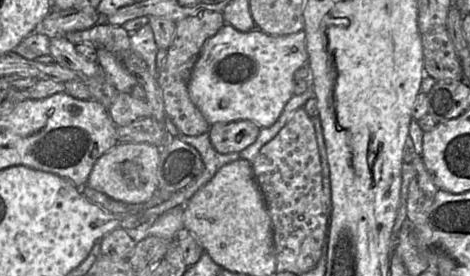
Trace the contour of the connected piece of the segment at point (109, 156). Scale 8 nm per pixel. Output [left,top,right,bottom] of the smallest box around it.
[87,142,160,203]

